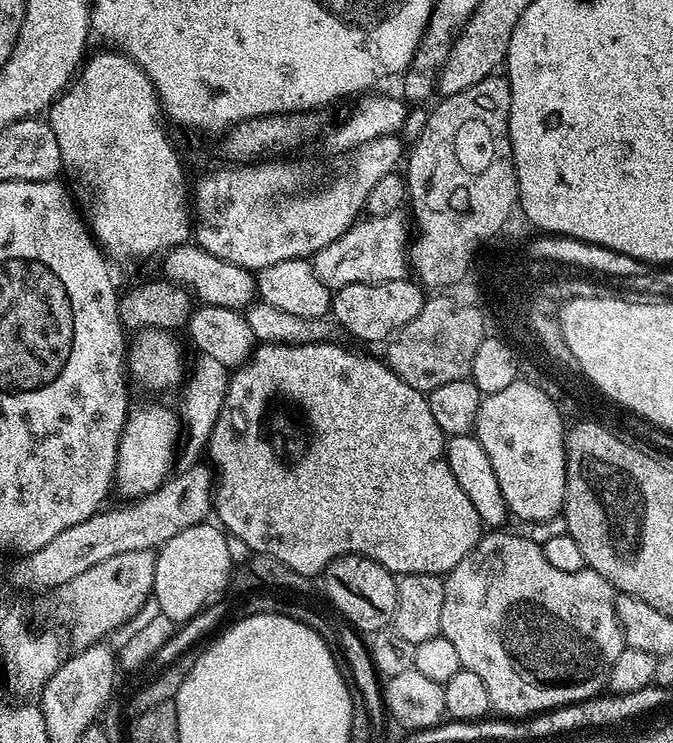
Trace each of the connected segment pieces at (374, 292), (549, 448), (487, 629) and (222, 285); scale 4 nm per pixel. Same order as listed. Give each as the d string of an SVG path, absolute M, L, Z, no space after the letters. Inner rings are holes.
M405 278L377 284L351 284L335 289L332 294L331 319L336 319L356 340L376 344L387 341L406 322L414 322L422 310L426 292L415 279Z
M518 378L510 386L506 386L506 390L498 390L498 394L490 394L481 399L474 435L482 450L486 450L490 466L494 466L502 498L515 519L517 516L520 520L552 520L563 513L566 498L566 423L560 417L559 410L561 409L555 401L538 385L525 378Z
M508 530L485 531L470 554L466 554L466 558L462 558L462 562L443 577L440 635L454 645L461 669L482 678L492 708L500 711L497 713L501 717L530 717L603 693L614 662L618 662L626 647L624 628L616 613L616 589L602 578L602 574L587 566L574 570L574 574L550 566L543 547L537 541L535 544L524 536L504 531ZM502 570L514 572L516 576L520 572L520 586L506 590L504 598L502 594L498 594L500 598L494 598L496 590L494 584L490 590L490 576ZM526 572L532 584L526 584L526 578L522 578ZM496 600L500 606L494 606Z
M185 242L176 248L167 249L162 259L163 279L187 286L200 304L244 310L257 299L256 277L249 269L234 266L234 262L226 262L222 258L214 258L214 254L206 254L206 250L194 242Z

